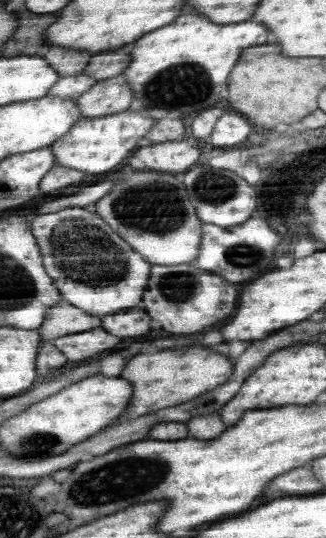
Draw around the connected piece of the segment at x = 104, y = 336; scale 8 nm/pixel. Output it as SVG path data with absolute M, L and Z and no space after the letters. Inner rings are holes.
M92 329L88 333L80 333L80 335L60 337L54 341L54 345L68 357L70 363L73 363L98 357L104 351L114 349L118 341L120 341L118 337L106 333L104 329Z

